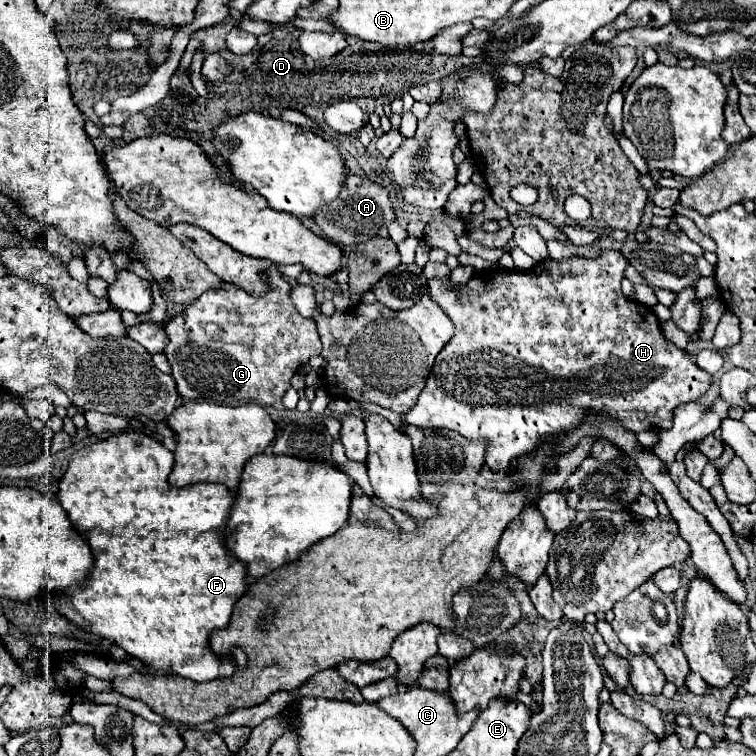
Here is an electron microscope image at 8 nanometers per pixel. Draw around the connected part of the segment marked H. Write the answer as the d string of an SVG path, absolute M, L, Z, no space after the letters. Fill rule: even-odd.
M605 250L599 258L593 258L593 260L591 258L577 258L577 256L569 258L569 260L563 260L563 262L547 260L543 264L539 264L531 272L507 272L507 270L499 270L499 268L483 270L483 272L477 272L463 286L451 284L449 278L445 278L445 280L431 278L429 280L429 296L431 296L431 300L435 300L443 308L443 312L455 324L455 336L445 344L445 348L435 358L431 376L427 378L427 384L425 384L423 392L419 394L419 400L413 406L413 410L409 410L403 416L403 422L405 424L413 424L417 428L453 430L453 432L461 434L463 438L467 438L467 440L483 440L483 442L487 442L485 464L491 468L491 472L507 472L511 468L511 464L515 462L515 458L535 450L539 440L543 440L547 436L567 434L571 428L581 426L591 414L601 414L601 416L607 414L607 416L615 418L617 422L623 422L623 426L627 426L627 430L631 430L635 434L641 432L641 430L669 430L671 424L673 424L673 410L679 404L693 402L699 396L703 396L709 390L711 376L707 372L703 372L691 360L691 356L685 350L681 350L673 342L665 340L665 336L661 332L661 322L657 320L657 316L655 316L655 312L651 308L647 308L647 306L643 306L639 302L633 302L633 300L623 296L621 280L625 278L625 268L627 268L627 260L619 252ZM483 350L497 350L501 354L513 356L519 362L499 362L499 360L489 360L489 358L473 358L473 354L483 352Z

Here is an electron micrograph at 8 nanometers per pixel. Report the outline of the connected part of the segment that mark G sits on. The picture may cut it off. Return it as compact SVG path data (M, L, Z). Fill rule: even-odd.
M273 268L267 270L269 290L265 296L255 298L233 284L221 284L217 290L207 290L191 306L179 312L173 320L167 322L165 330L169 344L165 356L171 364L171 376L177 382L177 392L187 400L207 400L213 404L241 406L241 404L259 404L283 410L283 394L291 388L291 376L309 362L311 356L319 354L321 342L315 322L303 318L291 302L291 284L283 274Z

